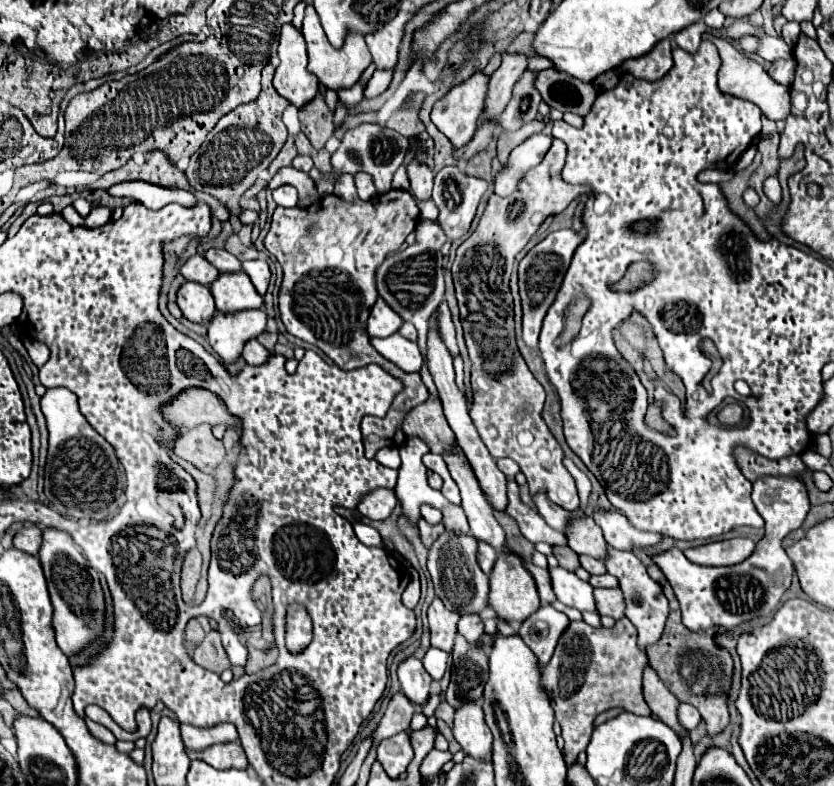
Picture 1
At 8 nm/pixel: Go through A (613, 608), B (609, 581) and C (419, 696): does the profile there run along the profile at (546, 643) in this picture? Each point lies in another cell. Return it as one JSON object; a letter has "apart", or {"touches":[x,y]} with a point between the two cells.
{"A":"apart","B":"apart","C":"apart"}

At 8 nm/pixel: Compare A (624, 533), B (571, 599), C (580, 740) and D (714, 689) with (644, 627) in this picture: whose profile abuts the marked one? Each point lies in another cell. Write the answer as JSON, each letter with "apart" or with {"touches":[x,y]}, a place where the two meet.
{"A":{"touches":[620,549]},"B":"apart","C":{"touches":[636,634]},"D":{"touches":[666,617]}}

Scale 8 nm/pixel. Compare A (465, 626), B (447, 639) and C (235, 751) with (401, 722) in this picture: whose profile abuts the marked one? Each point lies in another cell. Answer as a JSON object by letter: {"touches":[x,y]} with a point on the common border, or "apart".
{"A":"apart","B":"apart","C":"apart"}

